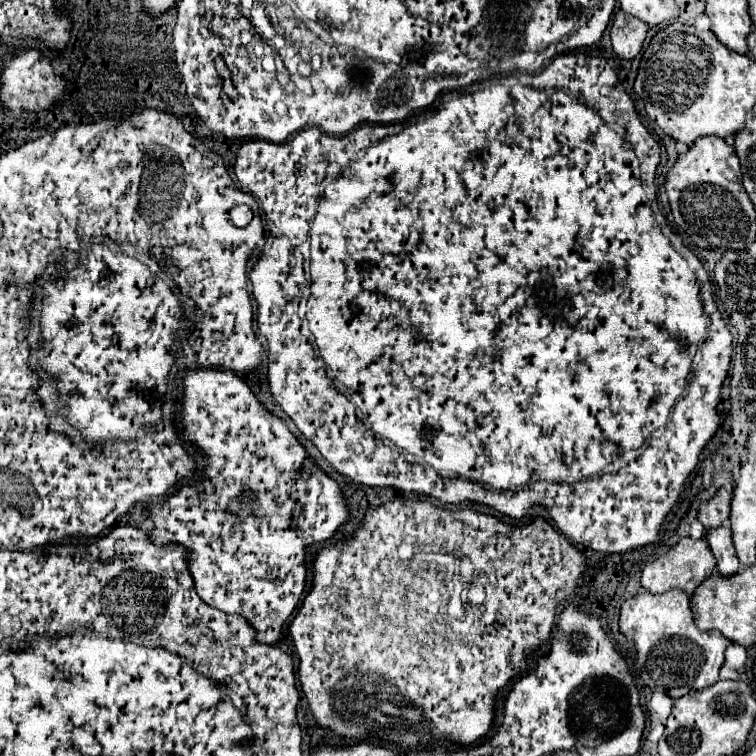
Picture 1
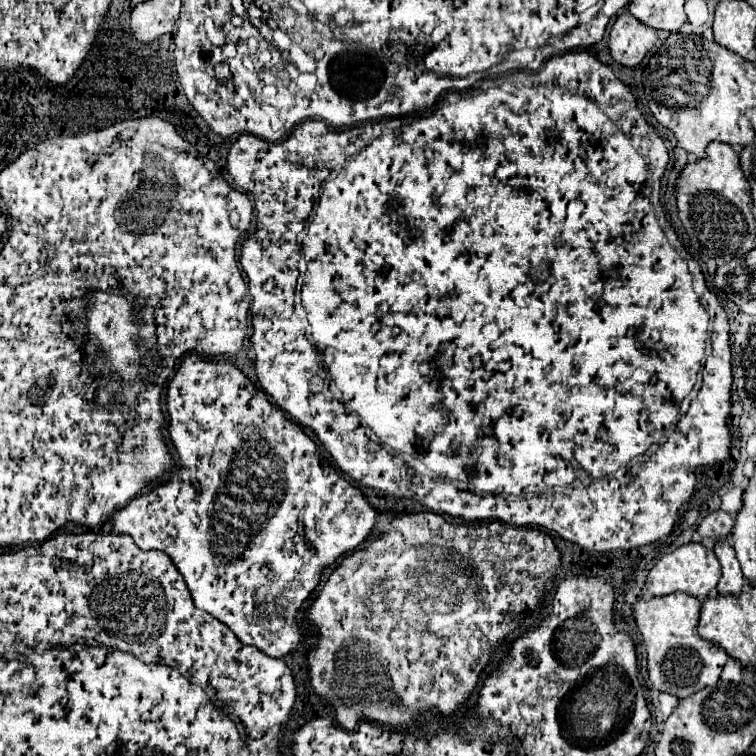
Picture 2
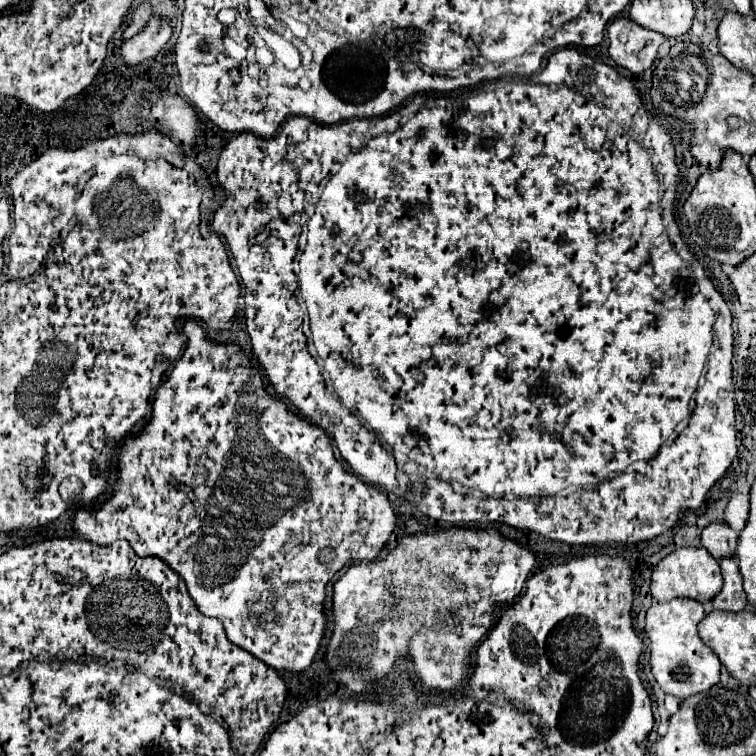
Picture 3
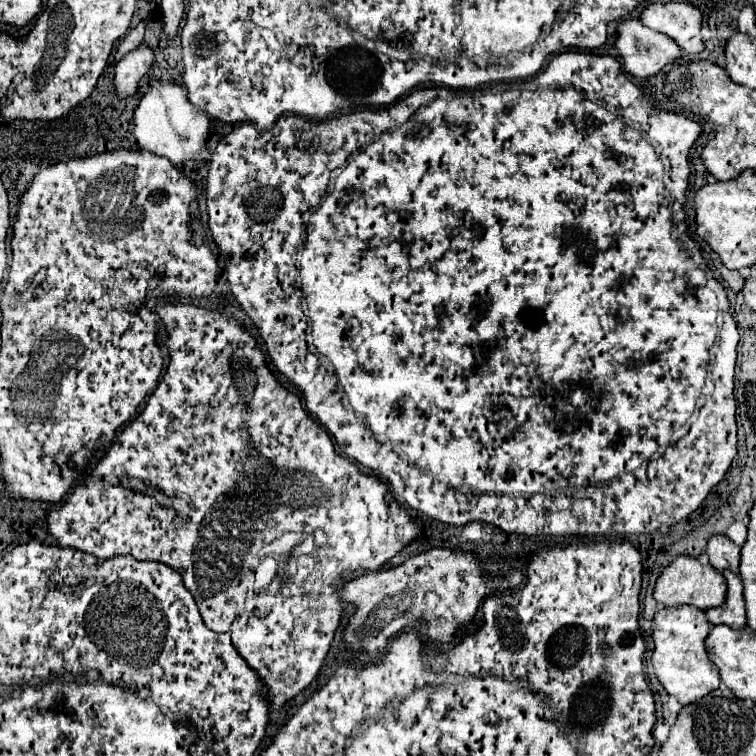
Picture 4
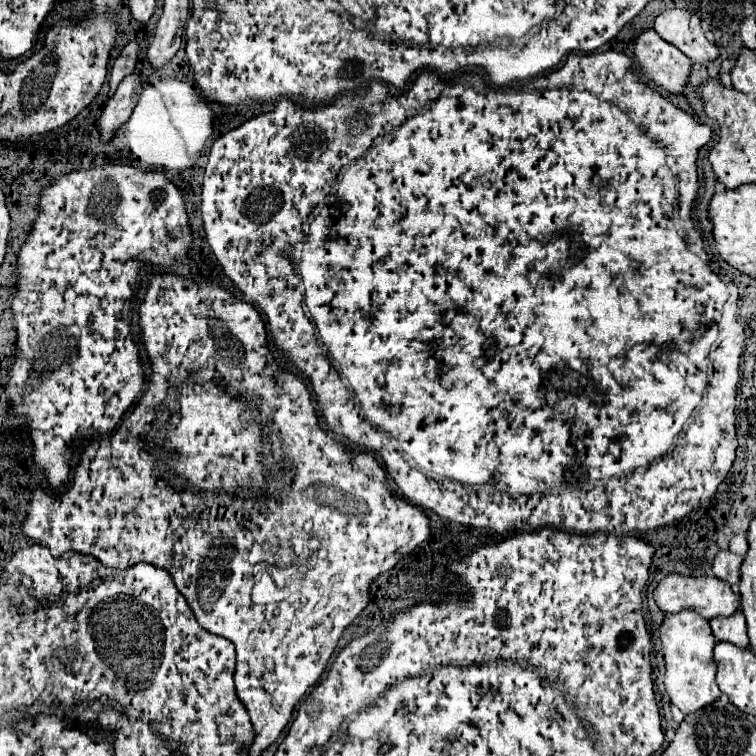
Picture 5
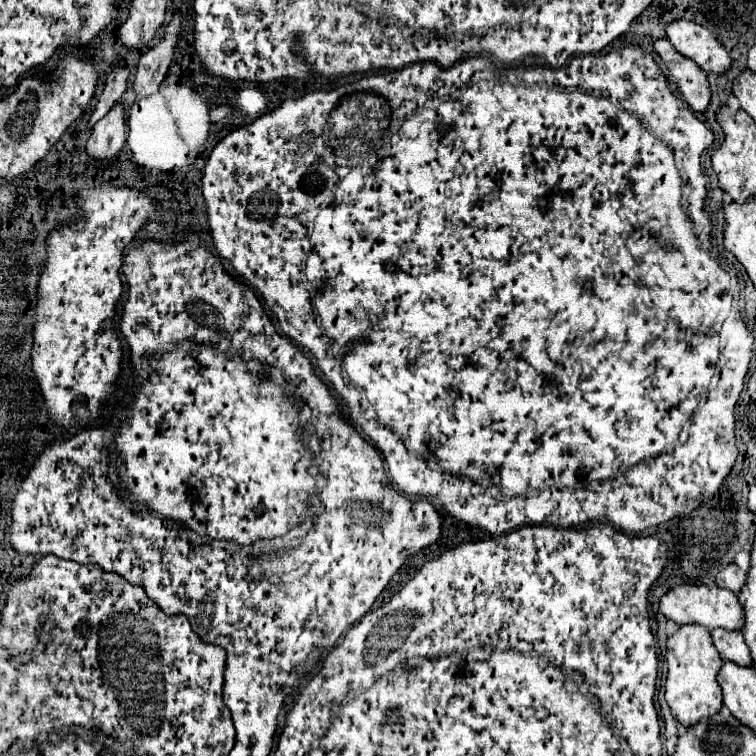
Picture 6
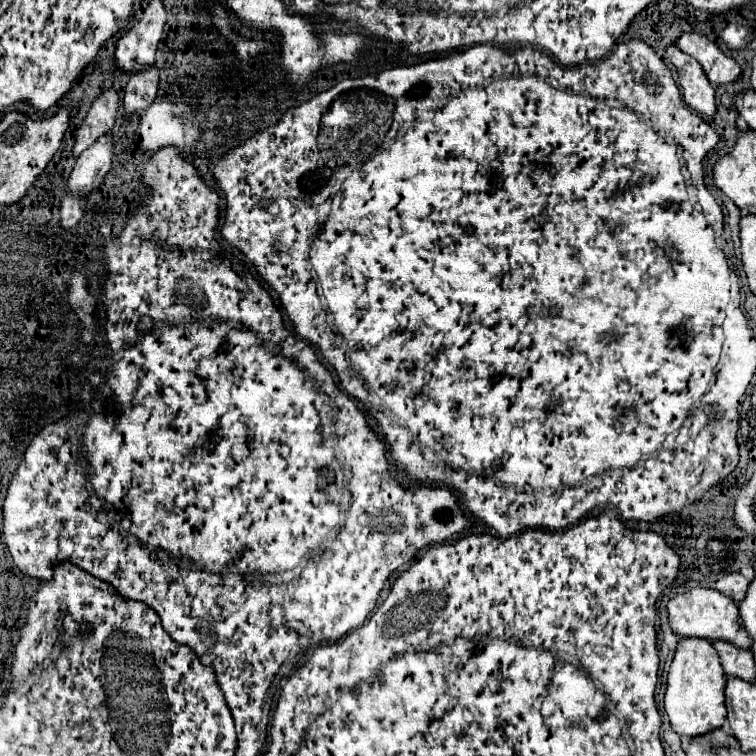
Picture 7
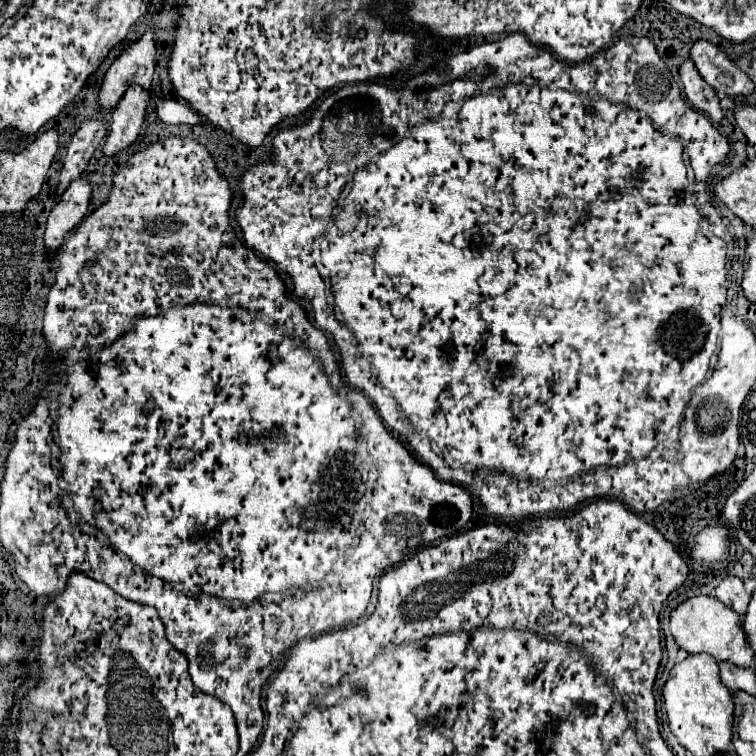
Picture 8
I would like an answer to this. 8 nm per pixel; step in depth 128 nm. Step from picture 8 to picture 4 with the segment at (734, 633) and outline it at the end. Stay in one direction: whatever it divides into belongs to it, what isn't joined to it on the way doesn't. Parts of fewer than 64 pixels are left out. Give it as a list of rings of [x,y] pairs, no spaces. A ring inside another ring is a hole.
[[[680,554],[676,556],[658,576],[654,586],[654,598],[664,606],[680,606],[680,604],[692,604],[700,610],[708,610],[714,606],[720,606],[726,596],[726,580],[724,576],[712,568],[712,564],[702,564],[696,556]]]

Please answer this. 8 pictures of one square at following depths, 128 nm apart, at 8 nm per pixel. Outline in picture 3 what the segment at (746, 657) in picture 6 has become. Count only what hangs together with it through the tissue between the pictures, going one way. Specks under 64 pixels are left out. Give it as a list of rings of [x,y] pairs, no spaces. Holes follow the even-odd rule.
[[[726,556],[720,560],[724,586],[718,596],[714,596],[712,604],[716,610],[728,610],[728,612],[740,612],[746,608],[748,600],[742,588],[742,574],[738,568],[738,560],[734,556]]]

